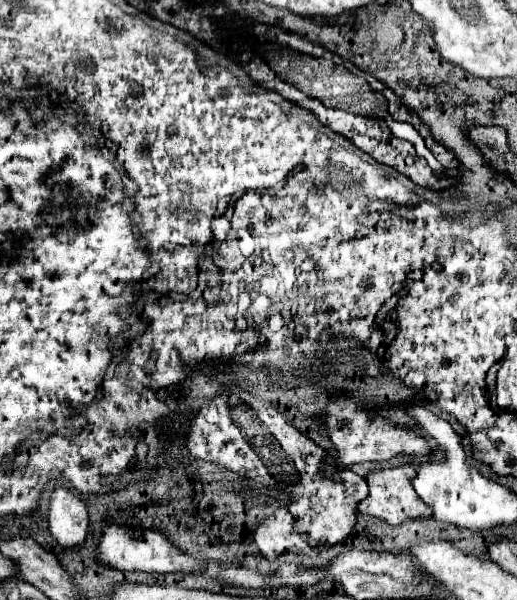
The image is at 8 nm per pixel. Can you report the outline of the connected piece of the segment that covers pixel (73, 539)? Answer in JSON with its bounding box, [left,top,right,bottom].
[49,487,87,547]

